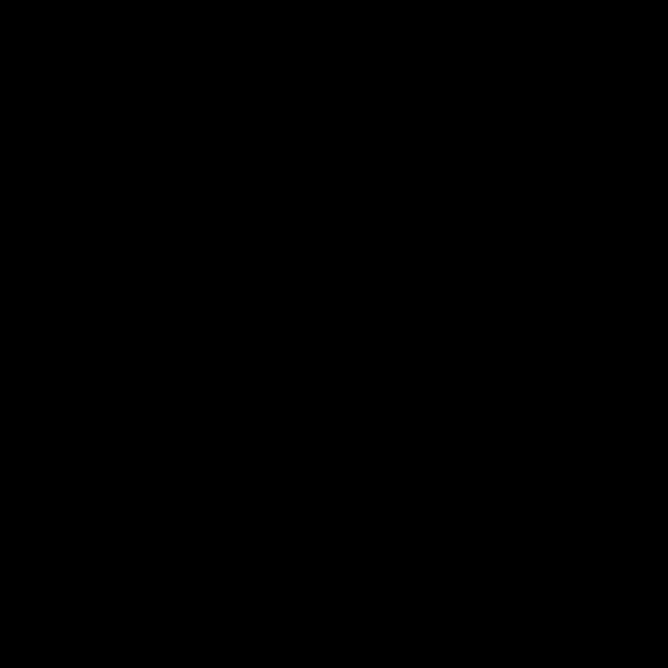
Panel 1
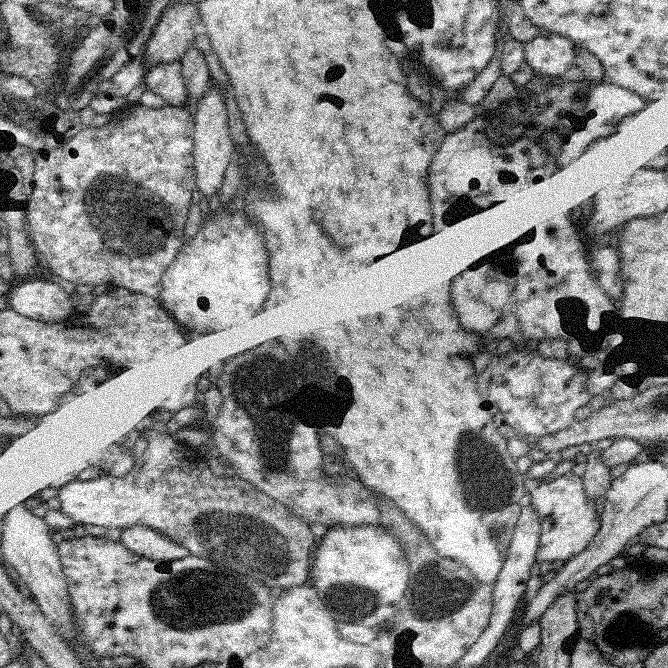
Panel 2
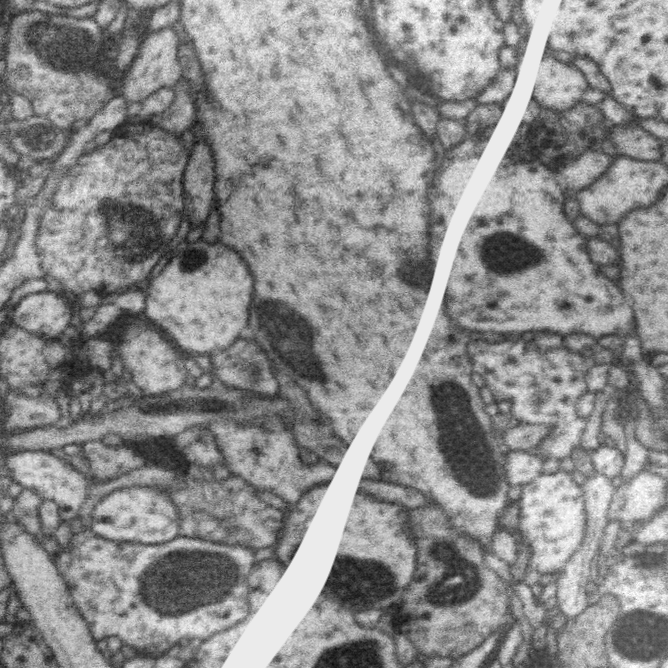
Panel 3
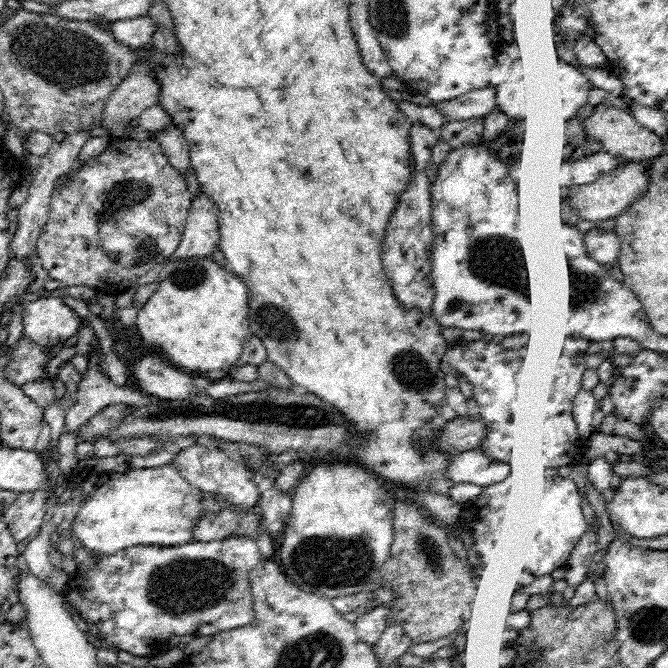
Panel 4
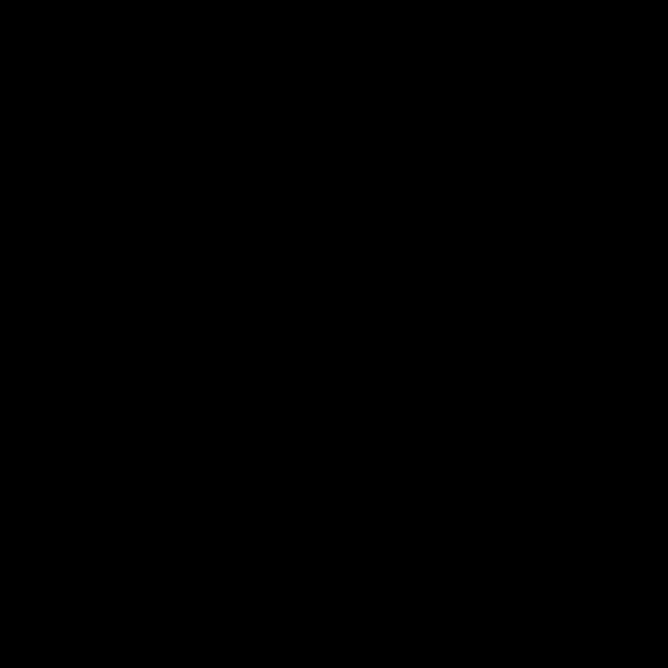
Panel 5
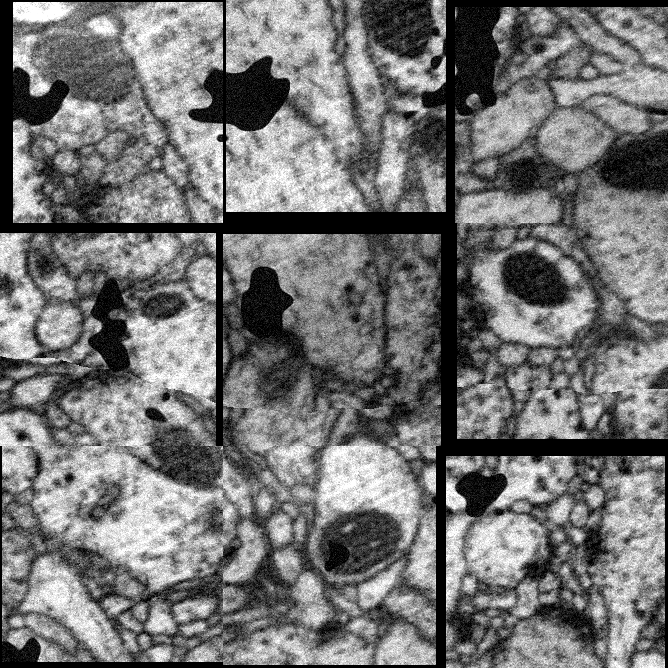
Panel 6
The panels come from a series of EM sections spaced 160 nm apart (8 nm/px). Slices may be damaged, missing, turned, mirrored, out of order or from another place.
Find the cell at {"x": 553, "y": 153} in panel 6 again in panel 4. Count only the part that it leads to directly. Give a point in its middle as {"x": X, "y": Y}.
{"x": 620, "y": 134}

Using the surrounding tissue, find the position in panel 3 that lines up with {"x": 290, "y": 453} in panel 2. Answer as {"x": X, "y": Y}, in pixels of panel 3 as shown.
{"x": 272, "y": 434}

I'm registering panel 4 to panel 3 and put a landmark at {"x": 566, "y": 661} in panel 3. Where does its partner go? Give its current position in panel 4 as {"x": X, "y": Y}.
{"x": 570, "y": 656}

